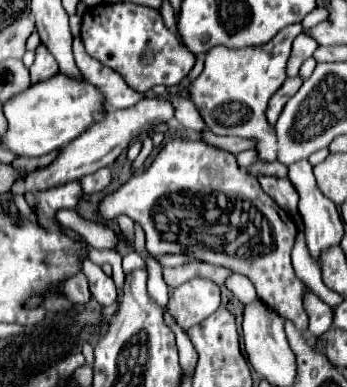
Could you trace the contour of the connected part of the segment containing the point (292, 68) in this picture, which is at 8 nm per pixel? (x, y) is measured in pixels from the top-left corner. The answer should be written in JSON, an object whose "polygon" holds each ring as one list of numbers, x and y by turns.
{"polygon":[[299,34,299,36,295,38,291,56,289,56,289,60,287,60,287,78,297,76,301,64,303,64,307,58,311,58,311,54,315,52,315,48,317,48,317,42,315,42,311,36]]}

